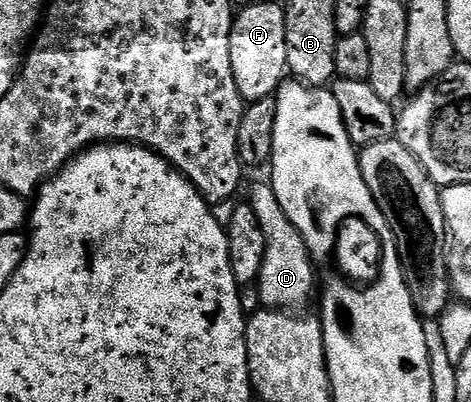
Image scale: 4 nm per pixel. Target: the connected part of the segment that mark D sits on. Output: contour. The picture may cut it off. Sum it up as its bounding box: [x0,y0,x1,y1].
[248,181,315,311]

